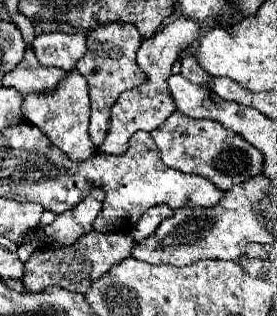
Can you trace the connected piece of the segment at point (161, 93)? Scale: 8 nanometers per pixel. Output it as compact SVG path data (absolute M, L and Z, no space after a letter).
M177 18L169 26L163 26L153 38L143 40L139 52L137 52L137 64L147 74L147 82L141 84L141 90L129 90L119 96L111 110L111 128L107 134L107 140L103 146L99 146L101 154L121 154L127 150L129 138L139 130L155 130L161 126L175 110L175 104L171 100L171 92L167 88L167 78L171 76L171 66L179 60L179 54L189 48L199 38L199 26L197 22L189 18Z

